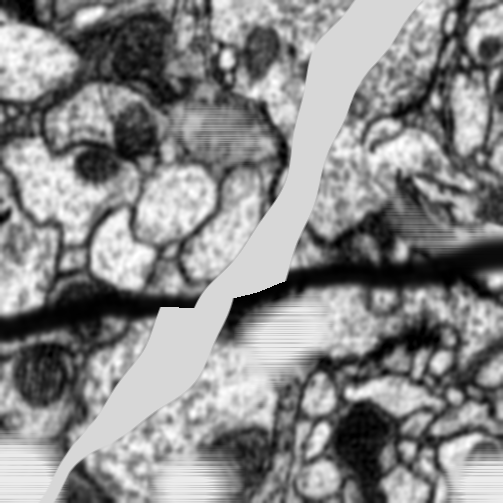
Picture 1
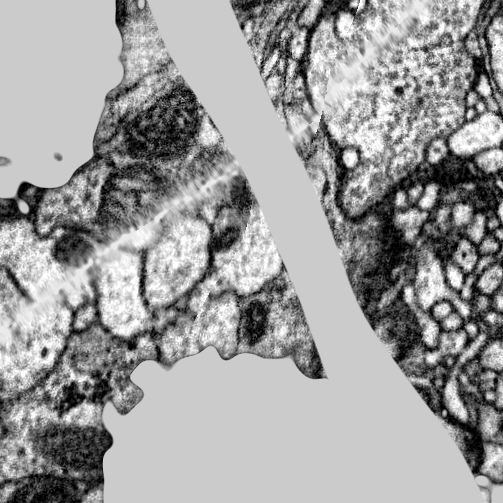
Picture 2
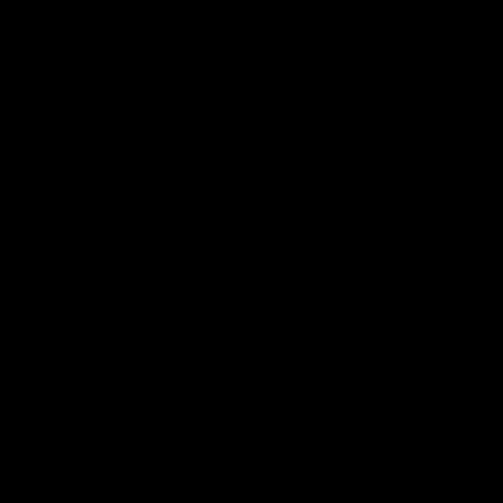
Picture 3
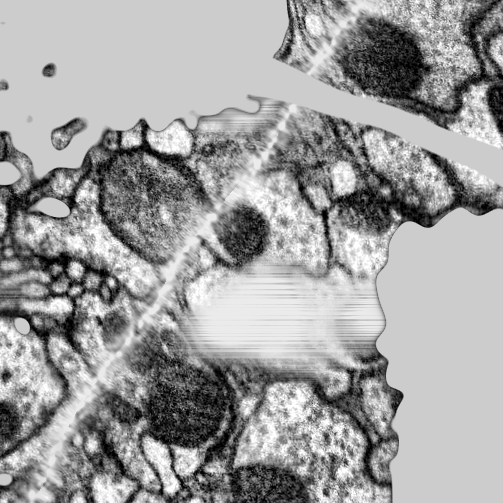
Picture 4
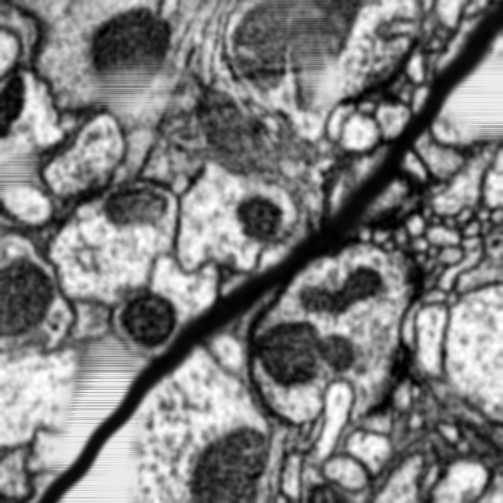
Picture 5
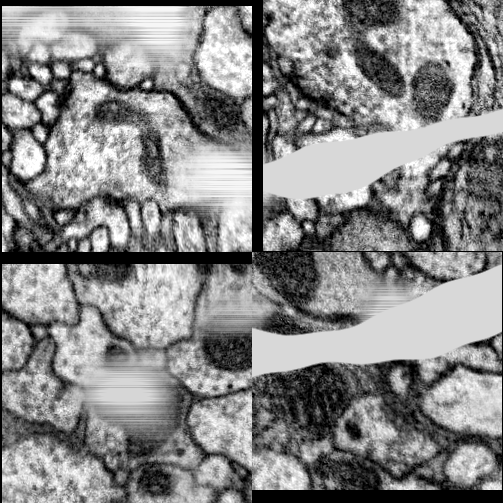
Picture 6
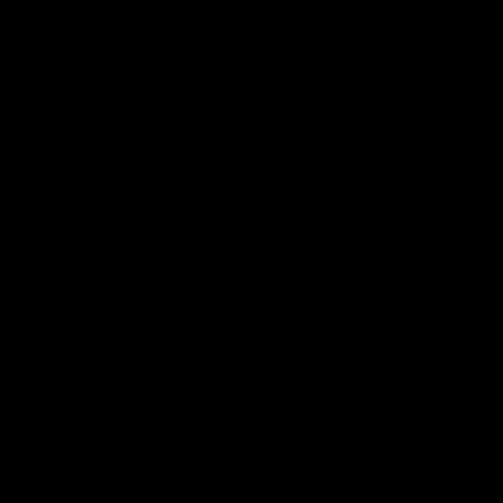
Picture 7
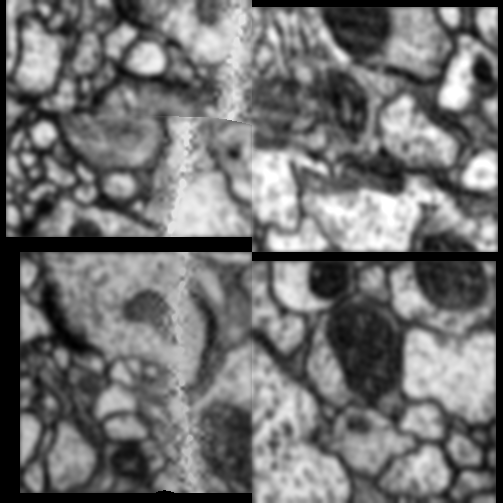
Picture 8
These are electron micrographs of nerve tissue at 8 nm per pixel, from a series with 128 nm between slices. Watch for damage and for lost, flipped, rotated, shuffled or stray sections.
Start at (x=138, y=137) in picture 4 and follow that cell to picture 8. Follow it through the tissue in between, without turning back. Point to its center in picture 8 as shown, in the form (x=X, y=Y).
(x=114, y=44)

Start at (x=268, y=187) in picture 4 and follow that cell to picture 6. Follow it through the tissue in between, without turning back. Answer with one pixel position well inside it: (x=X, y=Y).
(x=29, y=284)

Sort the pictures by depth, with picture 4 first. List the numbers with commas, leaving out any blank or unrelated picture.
4, 5, 8, 6, 1, 2

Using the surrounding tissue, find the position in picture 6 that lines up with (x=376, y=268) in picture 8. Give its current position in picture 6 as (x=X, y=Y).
(x=154, y=352)

